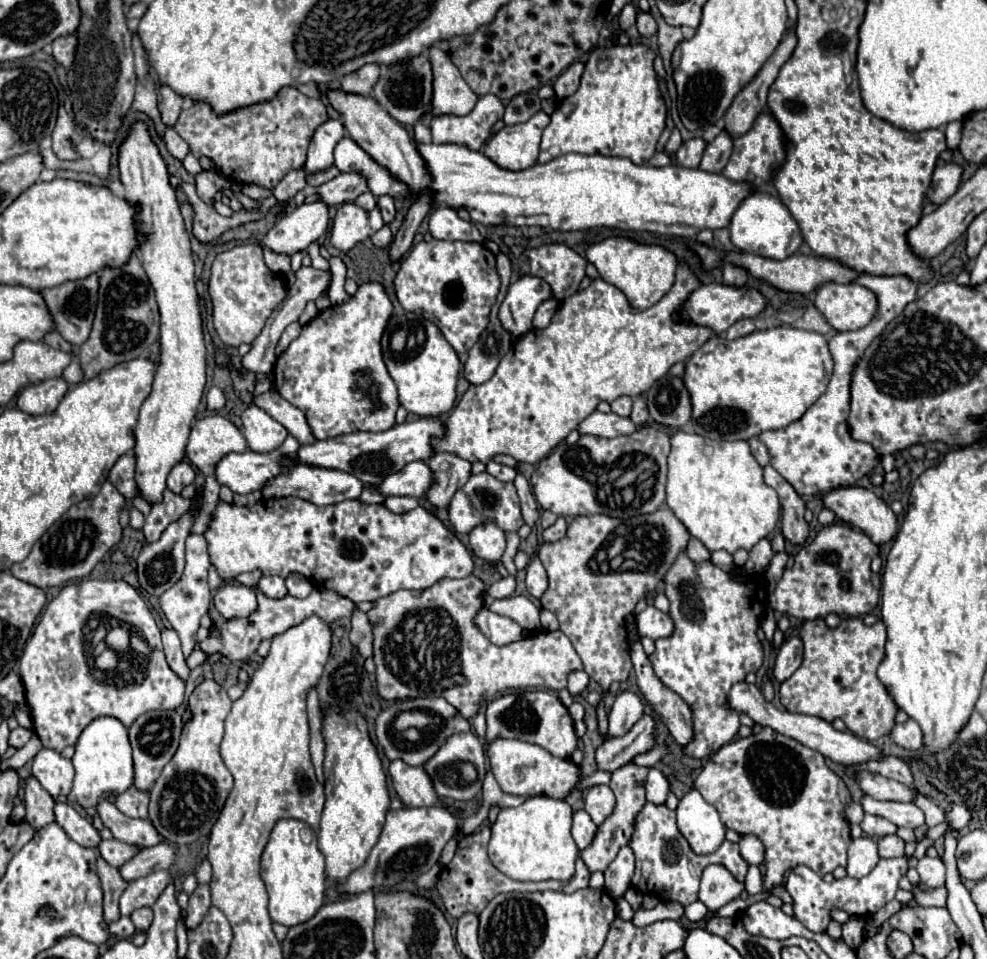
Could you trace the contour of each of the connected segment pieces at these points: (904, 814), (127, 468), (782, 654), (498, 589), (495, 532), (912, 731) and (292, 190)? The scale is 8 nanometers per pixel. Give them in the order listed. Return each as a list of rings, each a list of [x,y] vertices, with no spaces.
[[[865,796],[861,800],[861,806],[867,814],[875,814],[875,816],[883,816],[887,820],[891,820],[897,826],[905,826],[905,828],[919,828],[925,824],[925,814],[923,810],[919,810],[915,804],[911,802],[879,802],[873,800],[871,796]]]
[[[123,454],[115,466],[111,468],[111,474],[109,474],[109,480],[111,484],[125,496],[125,498],[133,498],[137,496],[137,484],[135,484],[135,456],[133,454]]]
[[[791,636],[783,642],[783,646],[777,652],[773,676],[777,682],[787,680],[797,668],[799,668],[799,650],[803,654],[803,642],[799,636]]]
[[[509,576],[507,582],[499,582],[497,586],[491,586],[489,594],[491,594],[493,598],[507,598],[509,594],[513,594],[513,590],[515,590],[515,582],[513,582],[513,576]]]
[[[485,522],[471,530],[469,544],[477,558],[487,562],[497,562],[505,550],[505,532],[497,524]]]
[[[907,720],[903,724],[895,724],[895,728],[889,732],[891,742],[905,750],[921,750],[923,748],[923,734],[919,724],[915,720]]]
[[[293,170],[273,188],[273,196],[279,202],[287,202],[289,198],[293,198],[303,188],[305,188],[305,172],[303,170]]]

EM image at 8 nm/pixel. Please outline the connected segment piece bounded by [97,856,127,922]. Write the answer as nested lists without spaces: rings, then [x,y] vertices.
[[[101,856],[97,858],[97,872],[103,886],[103,918],[105,922],[119,920],[119,896],[127,888],[127,882],[121,878],[119,870],[109,866]]]

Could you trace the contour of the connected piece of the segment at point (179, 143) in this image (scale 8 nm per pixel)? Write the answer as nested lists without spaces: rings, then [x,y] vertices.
[[[167,128],[163,140],[165,140],[165,144],[167,144],[169,154],[171,154],[173,158],[177,158],[177,160],[183,162],[183,158],[189,154],[189,144],[187,144],[173,128]]]

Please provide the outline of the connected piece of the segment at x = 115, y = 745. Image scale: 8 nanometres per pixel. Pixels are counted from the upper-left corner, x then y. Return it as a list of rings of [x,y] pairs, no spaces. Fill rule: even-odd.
[[[111,716],[95,718],[79,736],[75,744],[75,754],[71,758],[75,766],[75,782],[67,796],[69,802],[79,804],[89,816],[95,814],[95,808],[107,796],[125,792],[133,784],[133,760],[131,744],[127,738],[127,728]]]

